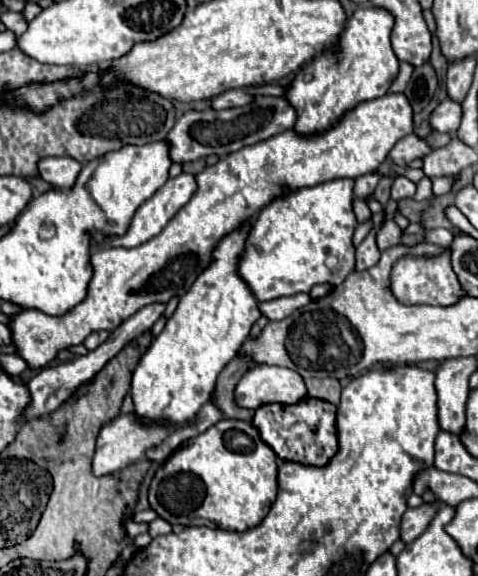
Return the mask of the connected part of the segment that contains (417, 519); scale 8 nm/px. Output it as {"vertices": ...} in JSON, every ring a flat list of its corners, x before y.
{"vertices":[[423,504,419,508,409,508,401,518,401,540,409,544,417,536,421,536,421,532,429,526,435,512,437,506,429,506,429,504]]}

